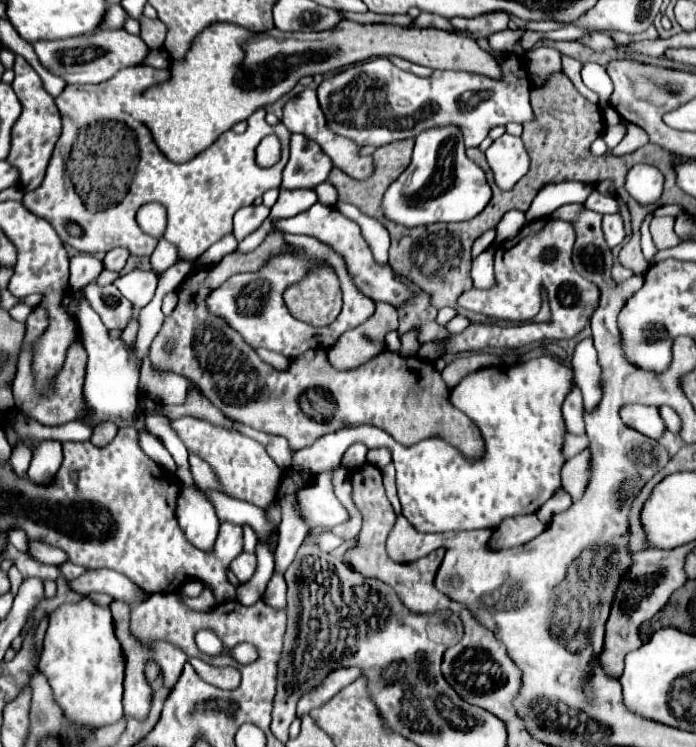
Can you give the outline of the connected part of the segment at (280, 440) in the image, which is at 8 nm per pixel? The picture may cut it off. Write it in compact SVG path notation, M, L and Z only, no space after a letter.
M236 425L236 429L256 441L260 441L268 455L282 467L282 469L290 469L292 467L292 451L288 449L288 443L284 437L276 437L276 435L262 435L256 429L246 429L246 425Z

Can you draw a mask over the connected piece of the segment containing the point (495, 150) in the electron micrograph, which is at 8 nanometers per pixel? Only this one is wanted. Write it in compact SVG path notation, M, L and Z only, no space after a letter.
M504 133L488 147L486 159L494 171L496 185L504 191L512 189L516 181L526 175L530 166L530 158L521 138L510 133Z

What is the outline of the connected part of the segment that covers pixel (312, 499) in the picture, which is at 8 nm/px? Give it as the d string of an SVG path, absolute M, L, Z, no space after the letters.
M337 469L316 473L312 483L296 491L296 511L310 531L318 527L330 529L348 519L348 513L336 499L331 483L332 474Z

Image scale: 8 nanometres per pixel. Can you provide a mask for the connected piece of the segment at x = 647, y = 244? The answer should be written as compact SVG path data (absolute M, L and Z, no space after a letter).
M648 217L648 219L644 221L644 225L642 225L642 253L644 253L644 257L646 257L648 261L652 261L654 255L658 253L658 249L656 249L656 245L654 245L650 233L648 233L648 223L650 223L650 219L652 219L652 217Z

